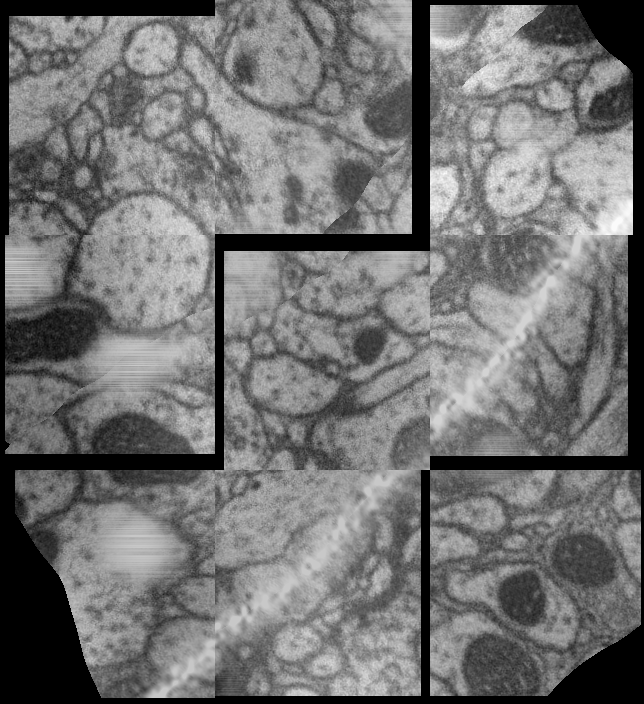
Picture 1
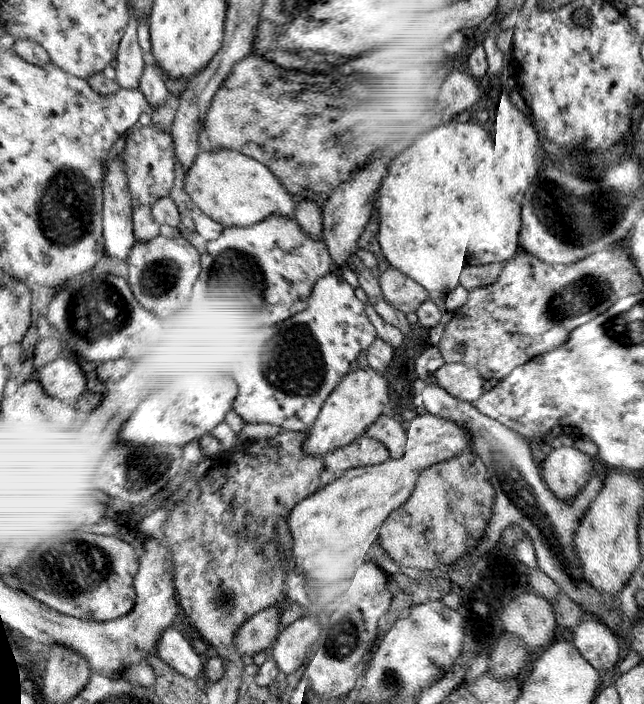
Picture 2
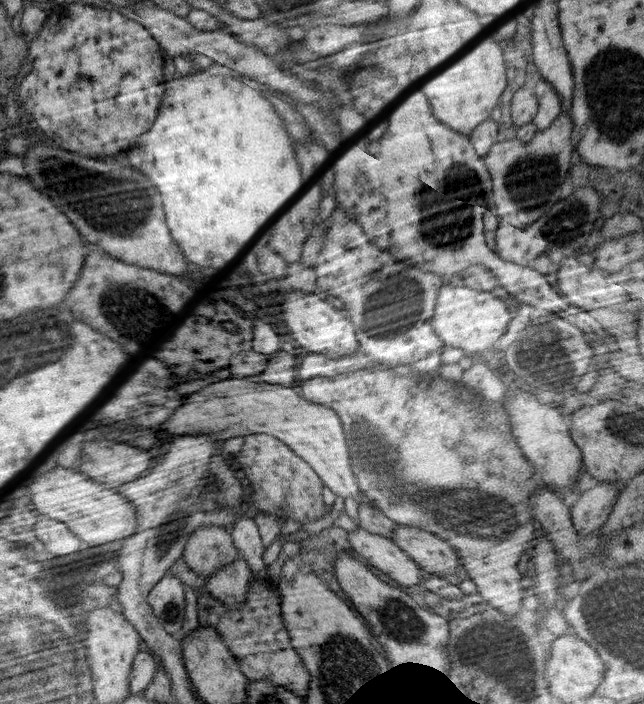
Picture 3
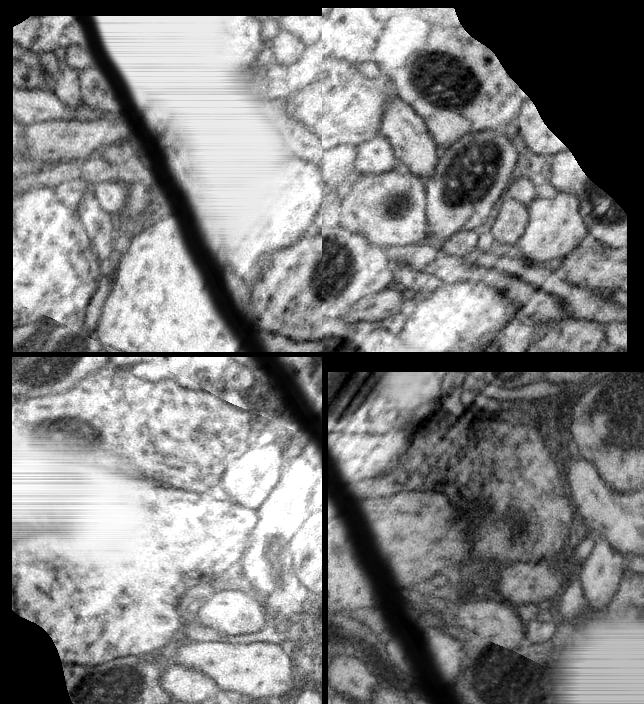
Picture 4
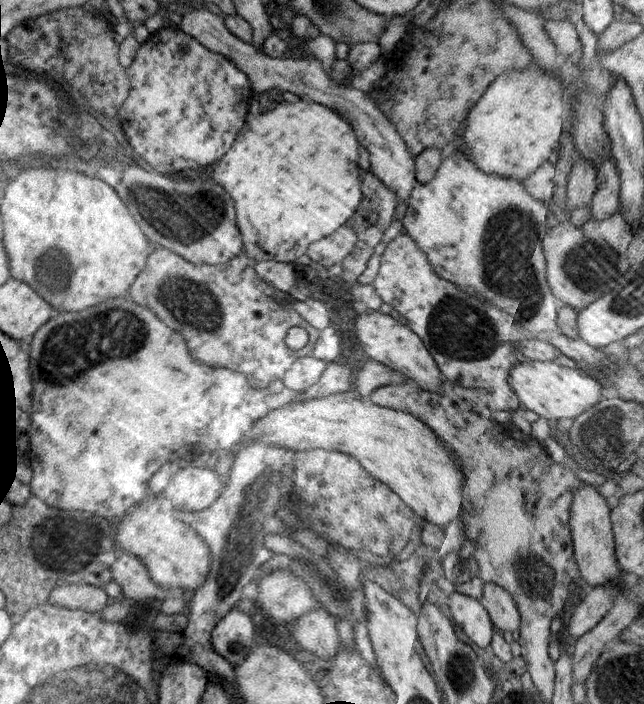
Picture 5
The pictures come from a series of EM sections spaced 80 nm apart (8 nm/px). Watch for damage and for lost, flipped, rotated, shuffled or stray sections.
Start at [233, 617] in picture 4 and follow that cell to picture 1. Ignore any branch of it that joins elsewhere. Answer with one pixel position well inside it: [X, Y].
[207, 597]

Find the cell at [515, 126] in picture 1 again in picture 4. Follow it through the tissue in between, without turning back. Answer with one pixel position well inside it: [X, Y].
[506, 229]

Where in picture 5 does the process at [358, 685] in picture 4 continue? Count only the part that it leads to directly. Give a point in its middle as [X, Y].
[282, 595]

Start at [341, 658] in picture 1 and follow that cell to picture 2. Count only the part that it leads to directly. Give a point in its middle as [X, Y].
[509, 658]

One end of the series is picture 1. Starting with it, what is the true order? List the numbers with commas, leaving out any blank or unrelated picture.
1, 3, 5, 2, 4

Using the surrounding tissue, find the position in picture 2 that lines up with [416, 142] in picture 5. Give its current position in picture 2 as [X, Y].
[324, 188]

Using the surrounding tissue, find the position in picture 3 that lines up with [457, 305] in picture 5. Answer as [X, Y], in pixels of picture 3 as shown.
[397, 272]

